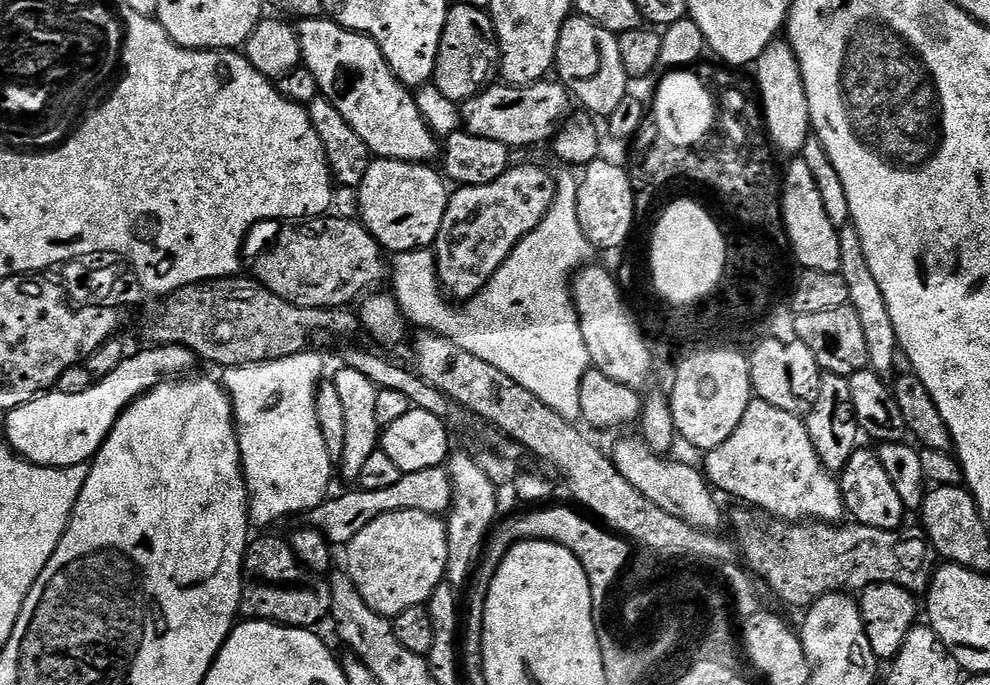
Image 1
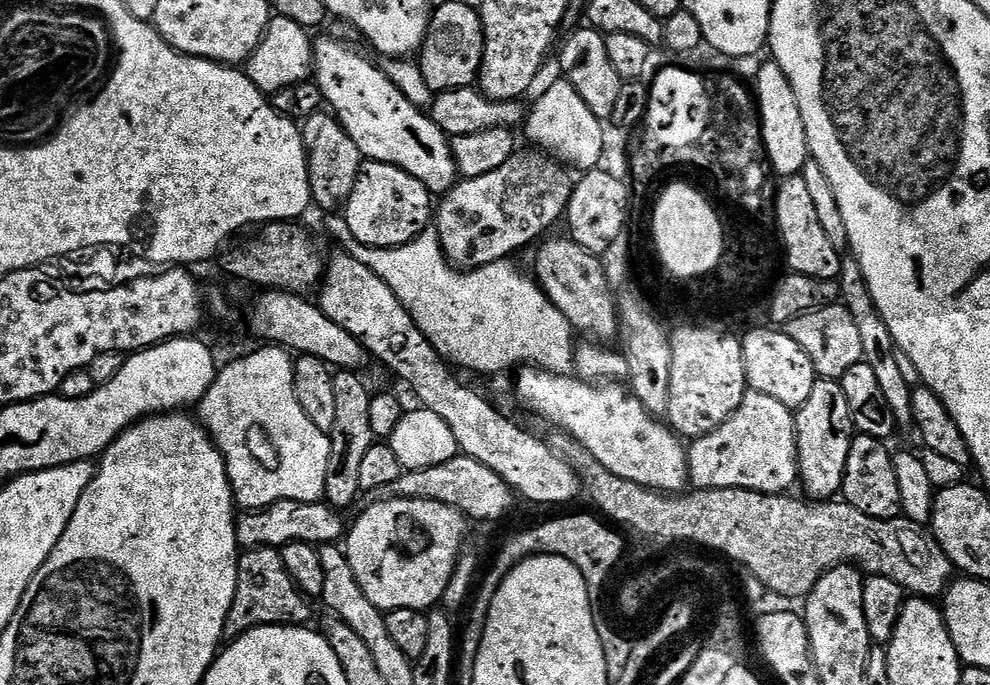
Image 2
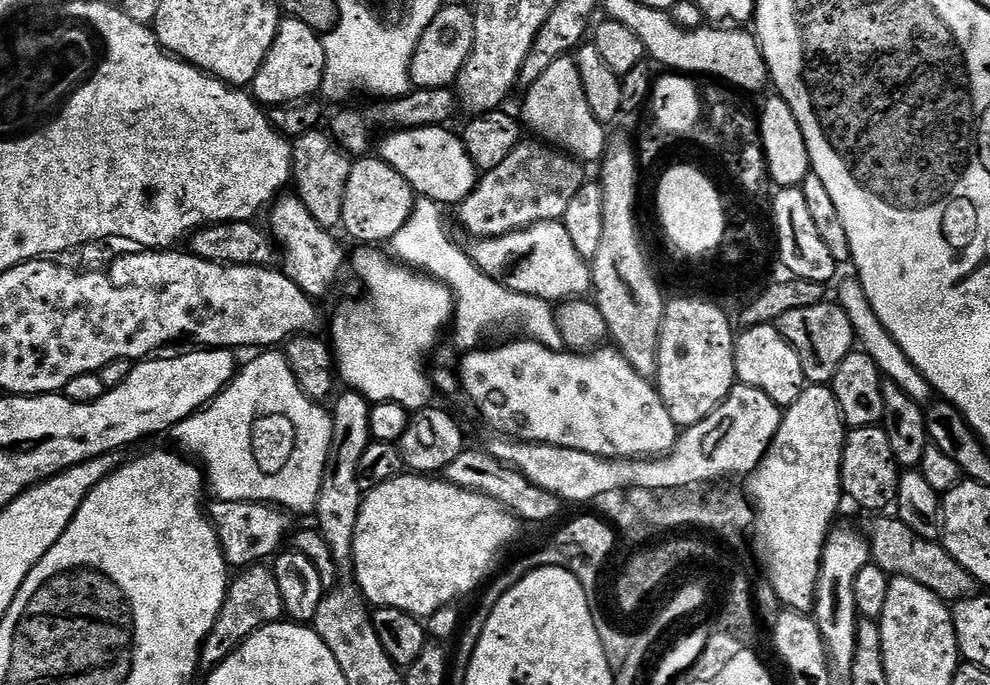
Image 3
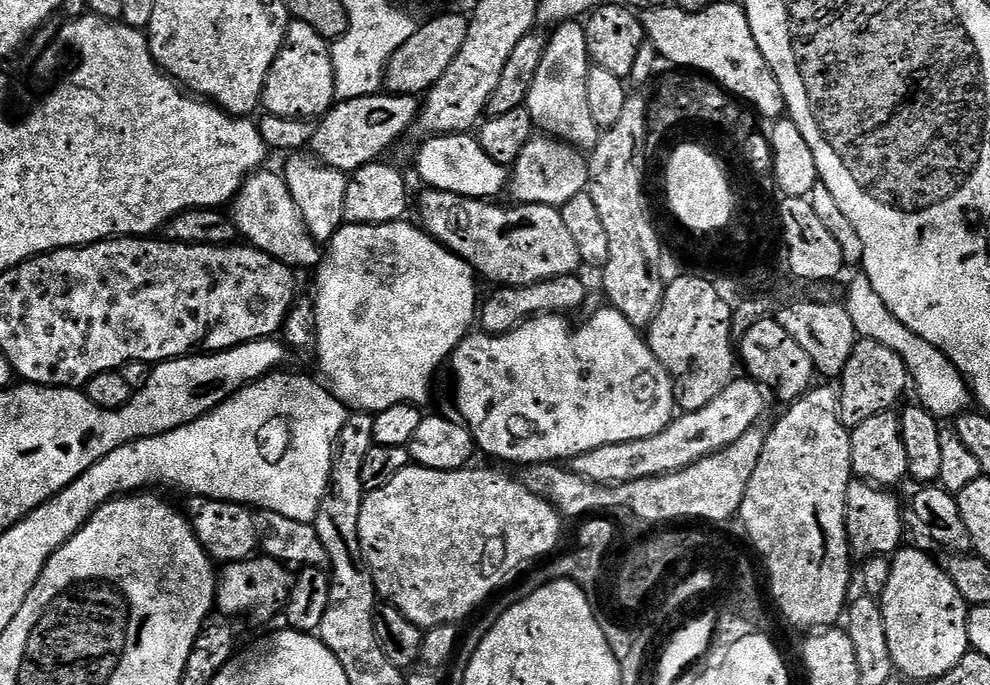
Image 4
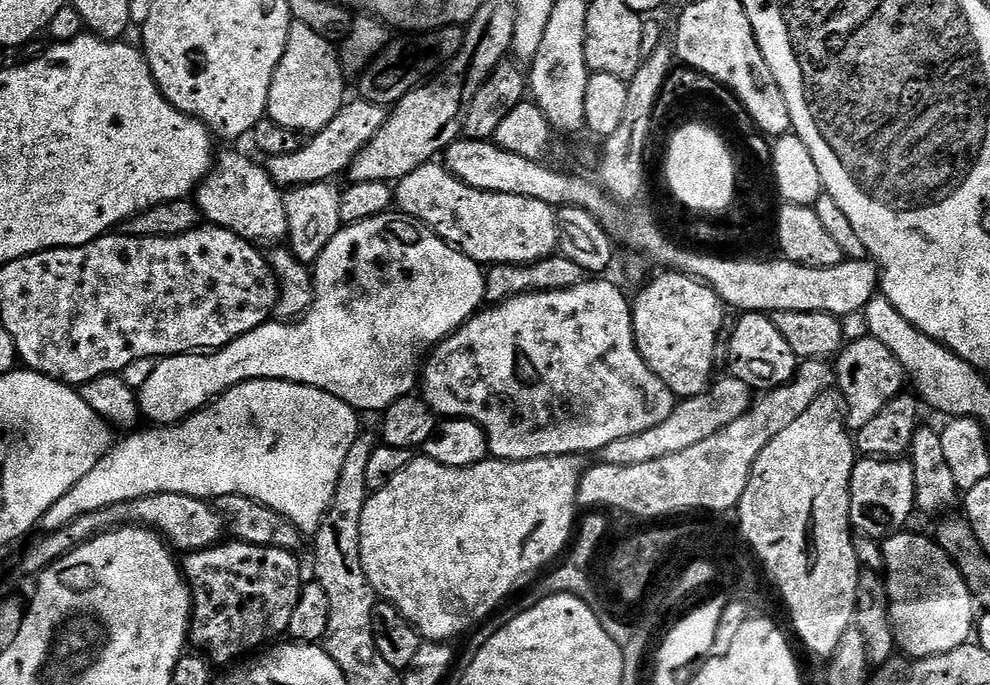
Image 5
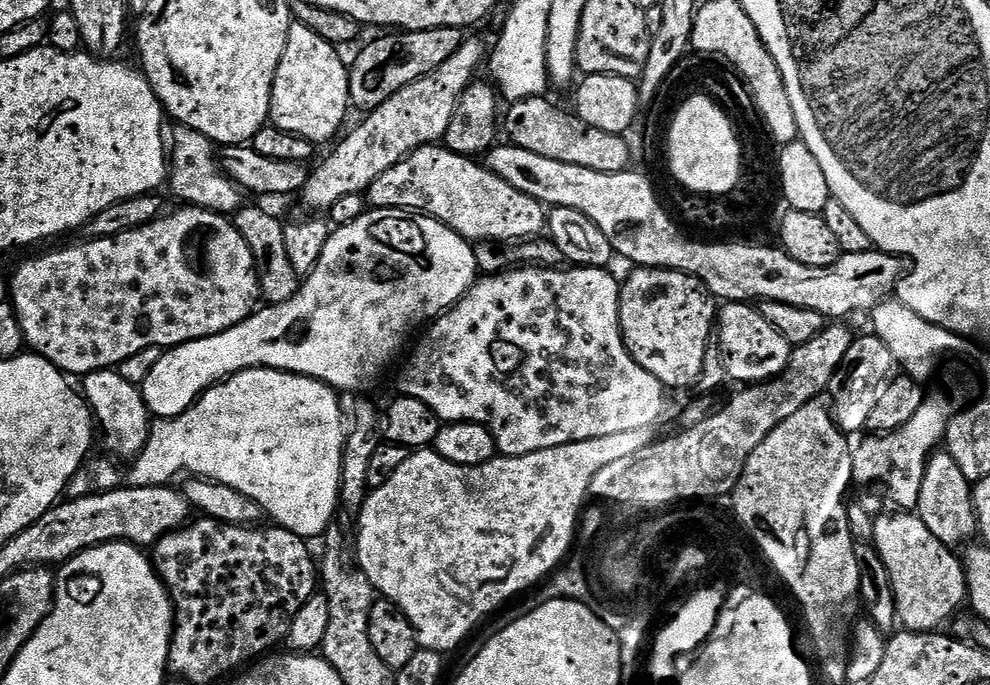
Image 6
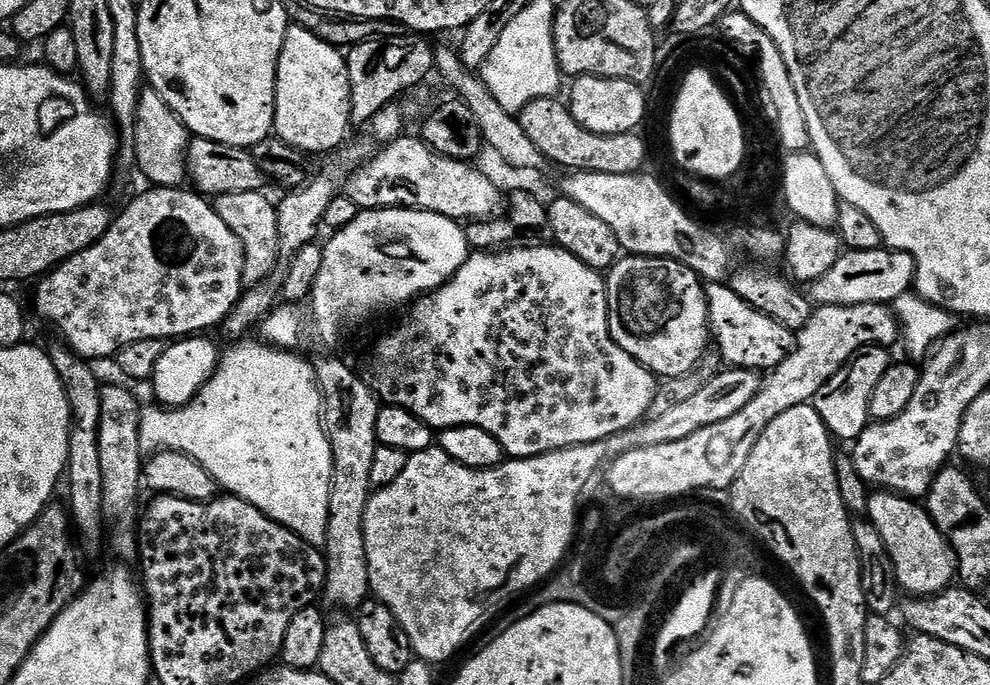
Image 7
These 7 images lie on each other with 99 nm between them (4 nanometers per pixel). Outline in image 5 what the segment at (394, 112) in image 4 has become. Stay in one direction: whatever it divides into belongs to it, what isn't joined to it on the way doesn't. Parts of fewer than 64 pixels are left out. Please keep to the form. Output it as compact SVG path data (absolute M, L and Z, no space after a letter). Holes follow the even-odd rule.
M363 98L349 99L338 115L321 132L315 133L303 146L294 150L294 154L269 156L266 160L268 174L282 190L297 188L299 184L313 184L323 180L332 182L336 175L345 173L352 164L352 159L378 134L386 122L388 112L385 105L375 104Z

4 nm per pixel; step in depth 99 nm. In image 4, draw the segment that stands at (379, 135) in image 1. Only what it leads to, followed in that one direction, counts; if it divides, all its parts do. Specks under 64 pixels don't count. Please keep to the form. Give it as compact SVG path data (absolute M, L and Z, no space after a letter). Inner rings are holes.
M472 134L459 136L433 136L423 141L416 156L416 172L428 188L446 190L450 194L469 196L475 200L496 198L510 184L510 172L505 165L494 162L486 150L482 150L479 139Z

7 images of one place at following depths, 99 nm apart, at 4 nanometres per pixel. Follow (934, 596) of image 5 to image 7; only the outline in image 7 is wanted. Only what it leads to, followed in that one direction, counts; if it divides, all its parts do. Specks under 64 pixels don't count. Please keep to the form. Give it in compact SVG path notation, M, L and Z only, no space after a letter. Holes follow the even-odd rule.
M876 490L868 497L866 516L872 521L878 534L882 534L882 542L886 542L886 550L894 562L896 583L903 591L905 588L908 594L916 598L936 596L957 579L958 565L956 554L952 551L952 545L948 543L947 536L938 530L938 526L930 518L928 509L923 503L917 502L913 497L902 496L899 492Z

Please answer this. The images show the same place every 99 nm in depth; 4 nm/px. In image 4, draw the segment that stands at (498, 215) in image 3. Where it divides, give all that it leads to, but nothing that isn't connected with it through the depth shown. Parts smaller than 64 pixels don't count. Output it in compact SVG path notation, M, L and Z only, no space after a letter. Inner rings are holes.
M547 134L537 135L526 142L510 168L510 193L516 204L551 204L559 206L570 202L574 194L588 186L588 156L581 149L565 144Z

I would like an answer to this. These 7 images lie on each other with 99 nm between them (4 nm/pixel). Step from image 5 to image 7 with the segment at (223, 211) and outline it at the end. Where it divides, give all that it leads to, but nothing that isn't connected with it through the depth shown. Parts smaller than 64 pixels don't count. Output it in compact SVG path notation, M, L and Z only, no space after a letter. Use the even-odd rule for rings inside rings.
M145 87L136 107L136 168L158 188L179 188L188 180L188 142L190 133L178 114L166 106L162 94Z

